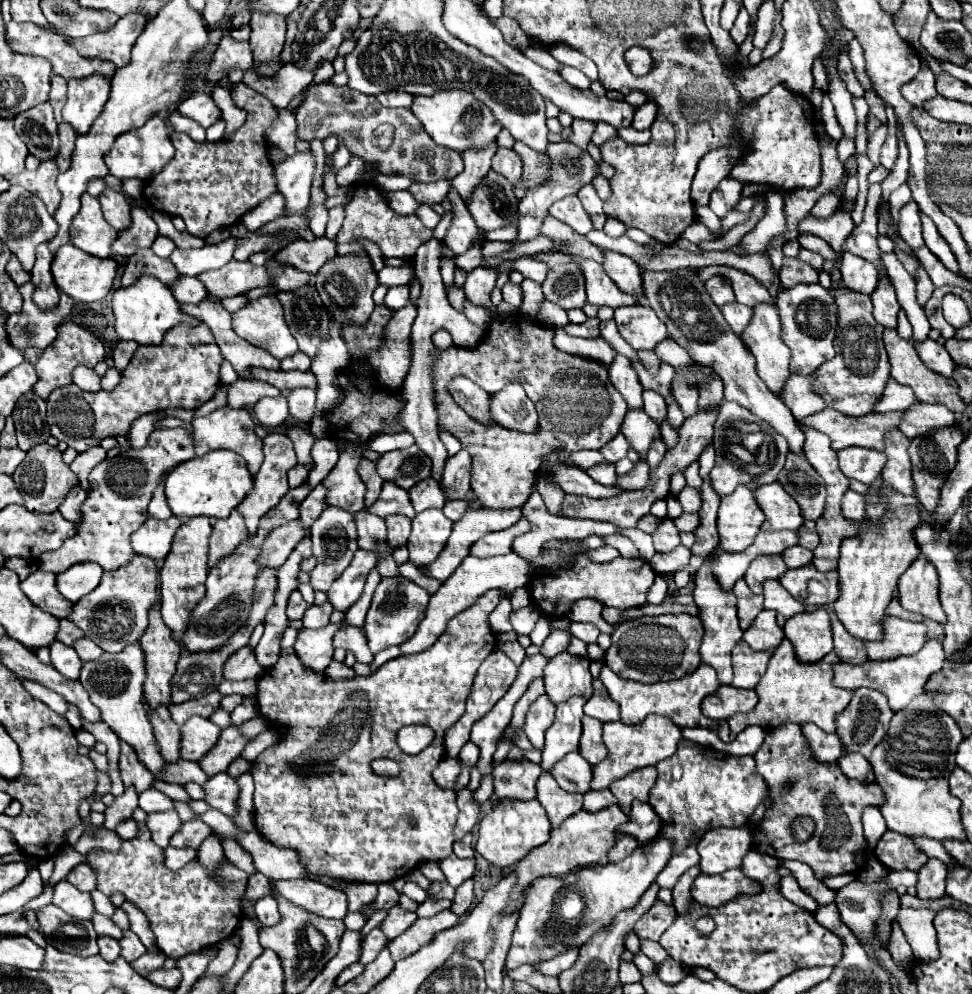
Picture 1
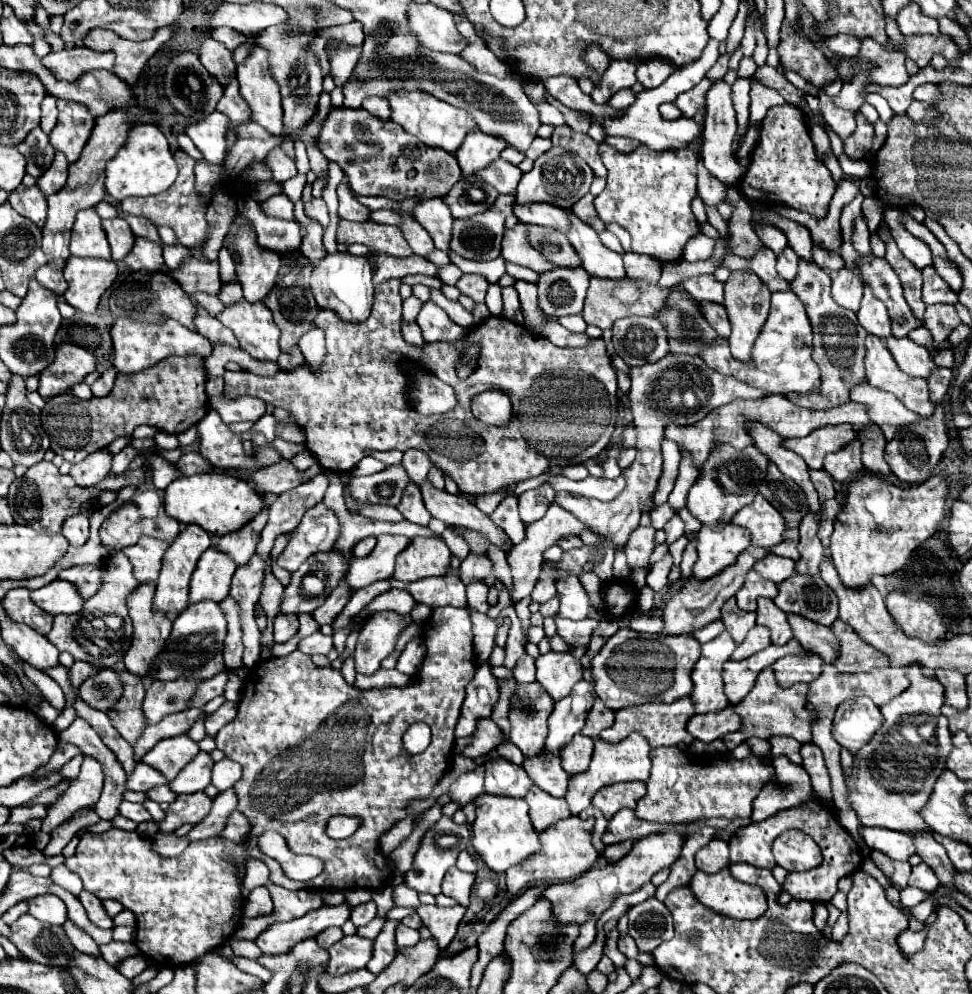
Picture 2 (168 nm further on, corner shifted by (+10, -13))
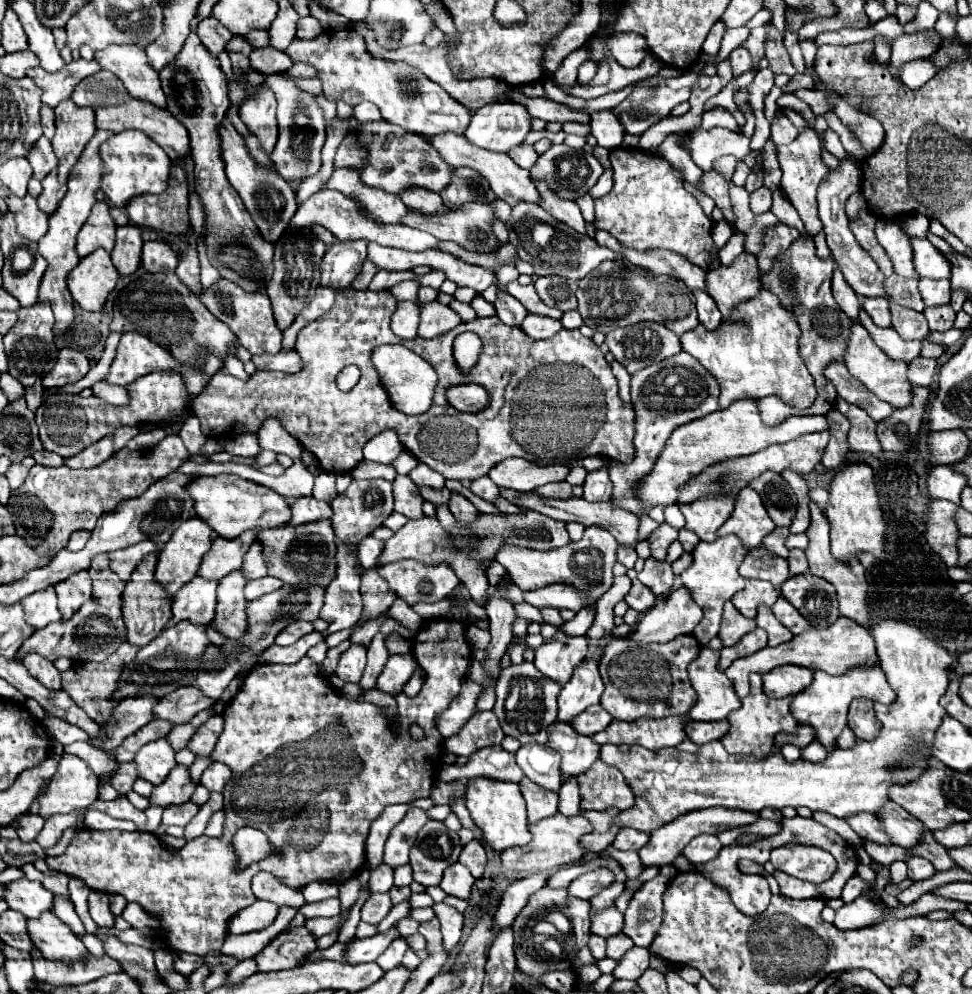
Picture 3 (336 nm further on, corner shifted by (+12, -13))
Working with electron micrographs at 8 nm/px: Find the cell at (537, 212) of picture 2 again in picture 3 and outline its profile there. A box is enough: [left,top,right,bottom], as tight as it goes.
[420,131,538,205]

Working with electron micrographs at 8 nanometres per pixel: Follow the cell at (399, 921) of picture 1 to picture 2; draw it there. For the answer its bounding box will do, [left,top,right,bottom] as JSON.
[396,925,420,947]

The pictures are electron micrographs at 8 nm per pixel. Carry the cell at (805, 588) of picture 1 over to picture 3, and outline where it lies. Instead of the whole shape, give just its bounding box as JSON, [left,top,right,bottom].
[782,573,840,629]

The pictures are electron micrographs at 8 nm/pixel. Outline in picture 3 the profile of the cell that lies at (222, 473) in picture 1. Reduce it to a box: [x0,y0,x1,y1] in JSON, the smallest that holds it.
[188,475,292,539]

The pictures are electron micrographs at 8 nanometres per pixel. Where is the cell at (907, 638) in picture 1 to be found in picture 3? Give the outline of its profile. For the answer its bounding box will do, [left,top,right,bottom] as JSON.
[726,617,876,697]

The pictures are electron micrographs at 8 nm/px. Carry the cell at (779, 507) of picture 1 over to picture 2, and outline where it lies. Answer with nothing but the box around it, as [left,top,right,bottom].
[732,493,786,549]

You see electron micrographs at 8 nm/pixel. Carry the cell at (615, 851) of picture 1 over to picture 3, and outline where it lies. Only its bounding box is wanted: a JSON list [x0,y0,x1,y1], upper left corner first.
[614,829,650,849]

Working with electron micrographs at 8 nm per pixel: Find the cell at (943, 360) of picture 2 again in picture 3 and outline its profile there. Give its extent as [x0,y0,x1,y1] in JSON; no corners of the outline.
[920,341,944,359]

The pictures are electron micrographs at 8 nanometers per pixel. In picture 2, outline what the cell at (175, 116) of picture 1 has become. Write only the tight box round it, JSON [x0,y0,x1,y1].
[177,133,203,161]

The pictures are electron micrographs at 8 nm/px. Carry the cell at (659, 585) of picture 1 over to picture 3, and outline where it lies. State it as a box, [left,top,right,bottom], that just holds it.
[638,557,674,595]

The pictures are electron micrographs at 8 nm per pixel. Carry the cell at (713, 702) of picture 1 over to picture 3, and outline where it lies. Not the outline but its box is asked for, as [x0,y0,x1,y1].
[684,721,728,745]

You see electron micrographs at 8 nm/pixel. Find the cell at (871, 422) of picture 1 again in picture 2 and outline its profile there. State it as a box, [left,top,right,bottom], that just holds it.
[786,425,858,469]

